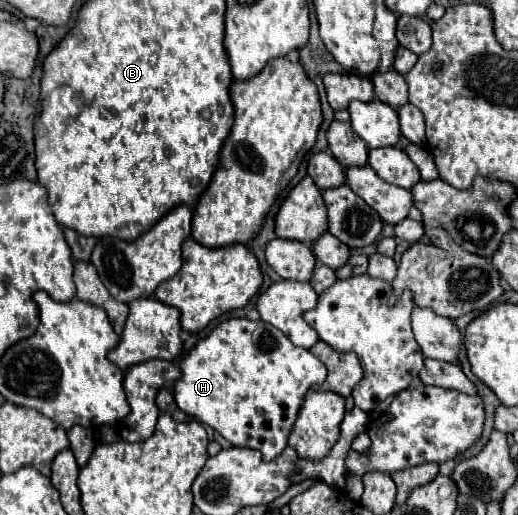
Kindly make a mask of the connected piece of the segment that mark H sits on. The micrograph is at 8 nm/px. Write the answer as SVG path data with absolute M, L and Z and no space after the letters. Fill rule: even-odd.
M248 318L220 322L178 366L180 378L172 390L176 406L214 428L232 446L260 450L264 460L284 452L304 394L312 384L326 380L326 366L310 350L288 342L278 328Z

